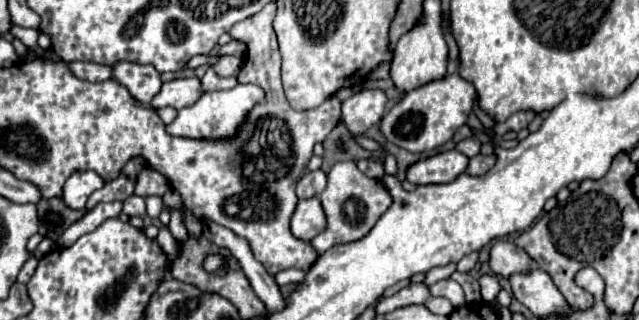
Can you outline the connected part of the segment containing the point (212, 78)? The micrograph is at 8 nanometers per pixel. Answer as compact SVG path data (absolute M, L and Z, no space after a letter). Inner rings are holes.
M208 68L206 76L203 76L200 82L202 82L202 90L204 90L204 92L230 89L232 86L236 86L236 84L238 84L237 77L223 78L216 76L216 74L212 72L212 68Z

